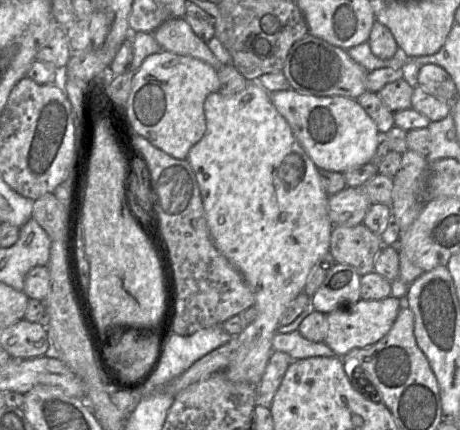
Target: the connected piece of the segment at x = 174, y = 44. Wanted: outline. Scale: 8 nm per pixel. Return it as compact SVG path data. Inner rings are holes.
M185 17L165 21L153 34L165 51L200 59L217 71L223 66L208 45L194 33Z

